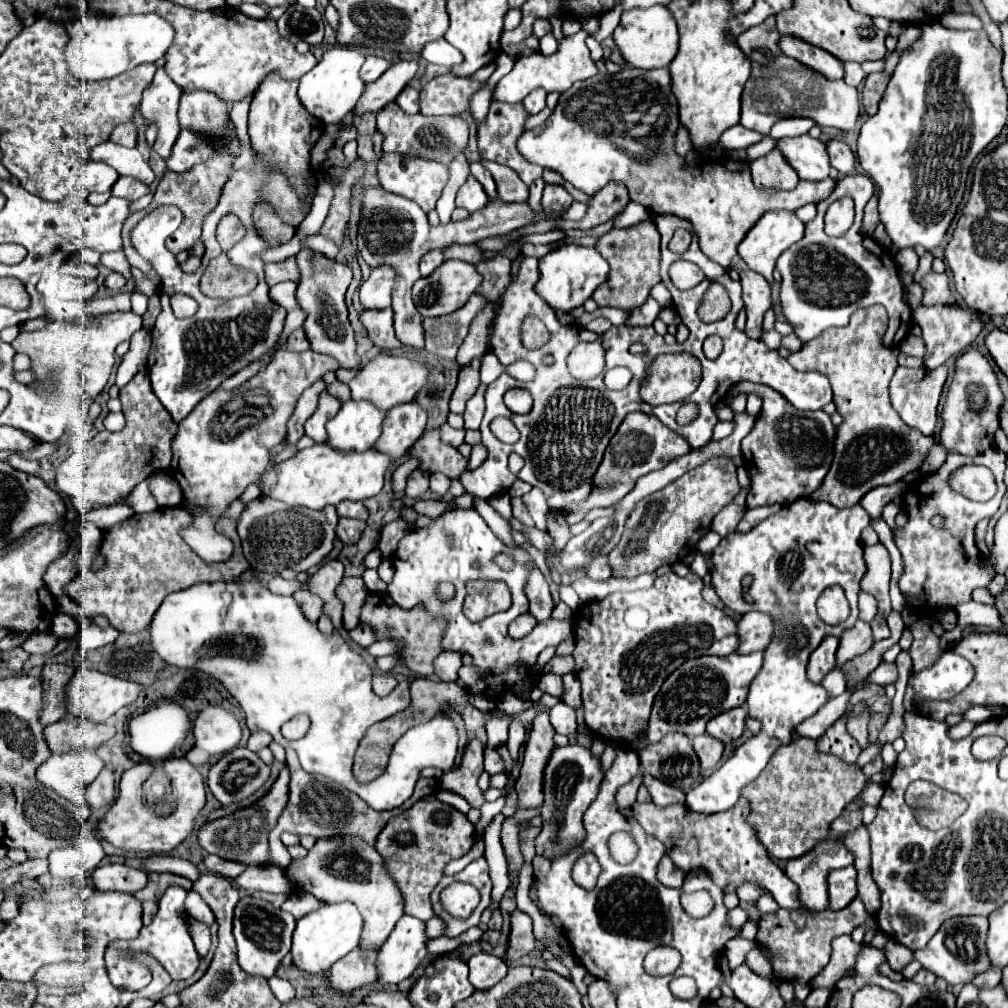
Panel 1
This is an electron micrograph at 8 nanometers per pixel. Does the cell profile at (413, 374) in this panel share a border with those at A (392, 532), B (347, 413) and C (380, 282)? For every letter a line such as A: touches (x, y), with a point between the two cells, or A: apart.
A: apart
B: touches (371, 402)
C: apart

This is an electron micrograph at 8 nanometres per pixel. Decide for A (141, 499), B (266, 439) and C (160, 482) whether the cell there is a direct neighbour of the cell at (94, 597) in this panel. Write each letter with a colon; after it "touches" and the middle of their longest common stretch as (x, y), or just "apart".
A: touches (147, 511)
B: touches (217, 532)
C: touches (170, 506)

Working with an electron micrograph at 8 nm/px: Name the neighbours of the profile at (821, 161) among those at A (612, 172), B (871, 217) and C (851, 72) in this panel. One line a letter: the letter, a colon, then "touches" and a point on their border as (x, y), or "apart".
A: touches (814, 181)
B: apart
C: apart

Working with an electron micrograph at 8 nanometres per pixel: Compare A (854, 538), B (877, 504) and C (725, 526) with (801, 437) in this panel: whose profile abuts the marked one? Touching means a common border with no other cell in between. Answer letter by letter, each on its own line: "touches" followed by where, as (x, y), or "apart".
A: touches (797, 497)
B: apart
C: touches (745, 499)

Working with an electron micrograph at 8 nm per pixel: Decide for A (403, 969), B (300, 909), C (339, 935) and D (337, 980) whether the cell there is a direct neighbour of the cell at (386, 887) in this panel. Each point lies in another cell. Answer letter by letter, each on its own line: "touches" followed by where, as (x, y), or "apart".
A: touches (392, 930)
B: touches (313, 895)
C: touches (357, 909)
D: touches (369, 946)

